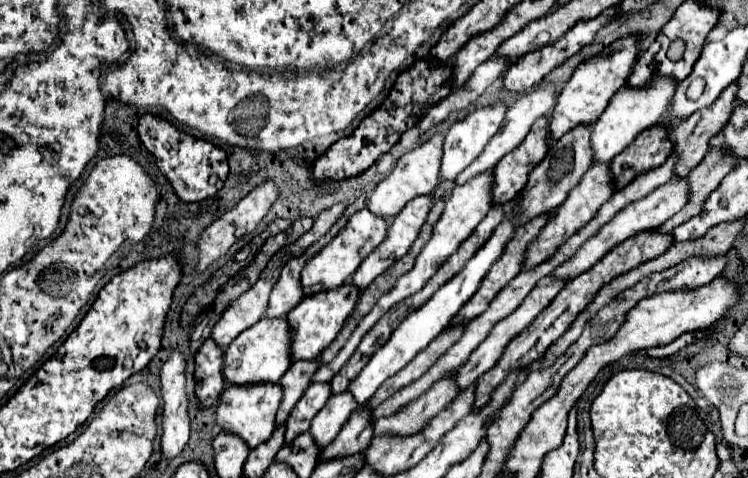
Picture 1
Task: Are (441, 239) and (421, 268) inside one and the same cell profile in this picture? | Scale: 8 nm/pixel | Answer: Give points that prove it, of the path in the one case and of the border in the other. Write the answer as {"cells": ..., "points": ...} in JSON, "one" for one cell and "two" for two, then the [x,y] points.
{"cells":"one","points":[[427,254]]}

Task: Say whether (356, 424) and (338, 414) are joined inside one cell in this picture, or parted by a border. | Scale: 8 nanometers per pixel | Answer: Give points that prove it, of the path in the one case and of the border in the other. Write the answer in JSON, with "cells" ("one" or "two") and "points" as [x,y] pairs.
{"cells":"two","points":[[321,448],[327,447],[337,437],[343,425],[351,416],[351,413],[357,410]]}

